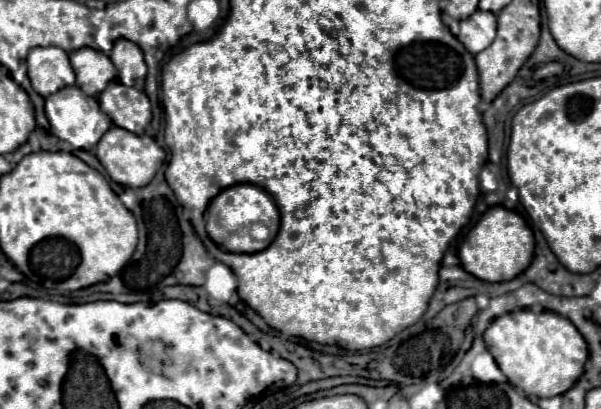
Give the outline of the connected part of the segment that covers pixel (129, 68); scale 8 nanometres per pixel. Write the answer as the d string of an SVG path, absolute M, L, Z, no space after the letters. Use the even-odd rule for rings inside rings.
M120 38L114 42L114 48L110 52L110 60L118 70L118 78L126 86L134 86L136 90L144 90L146 80L146 62L142 56L142 50L130 42Z

